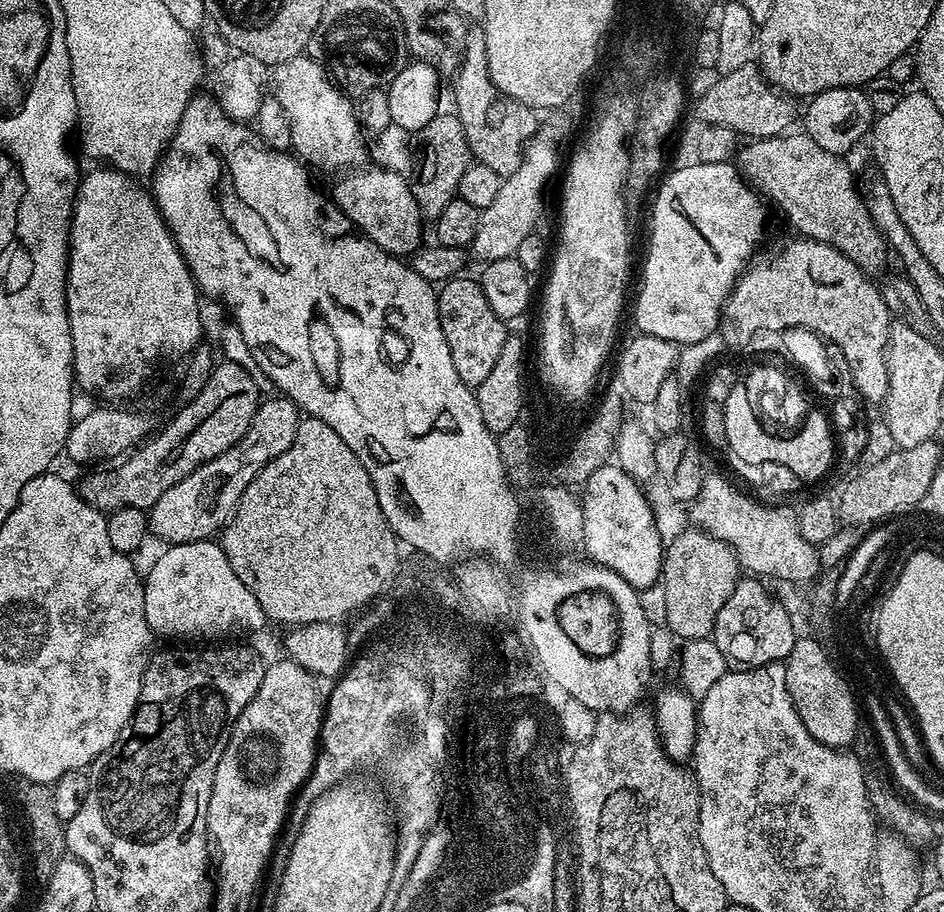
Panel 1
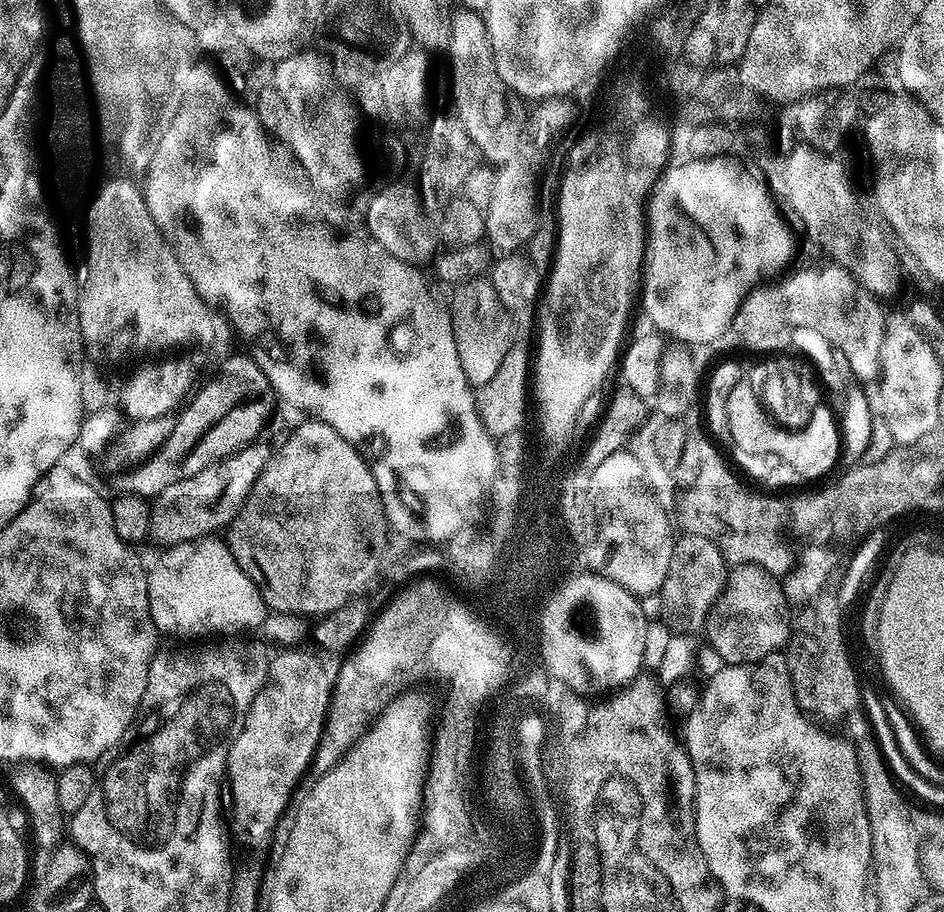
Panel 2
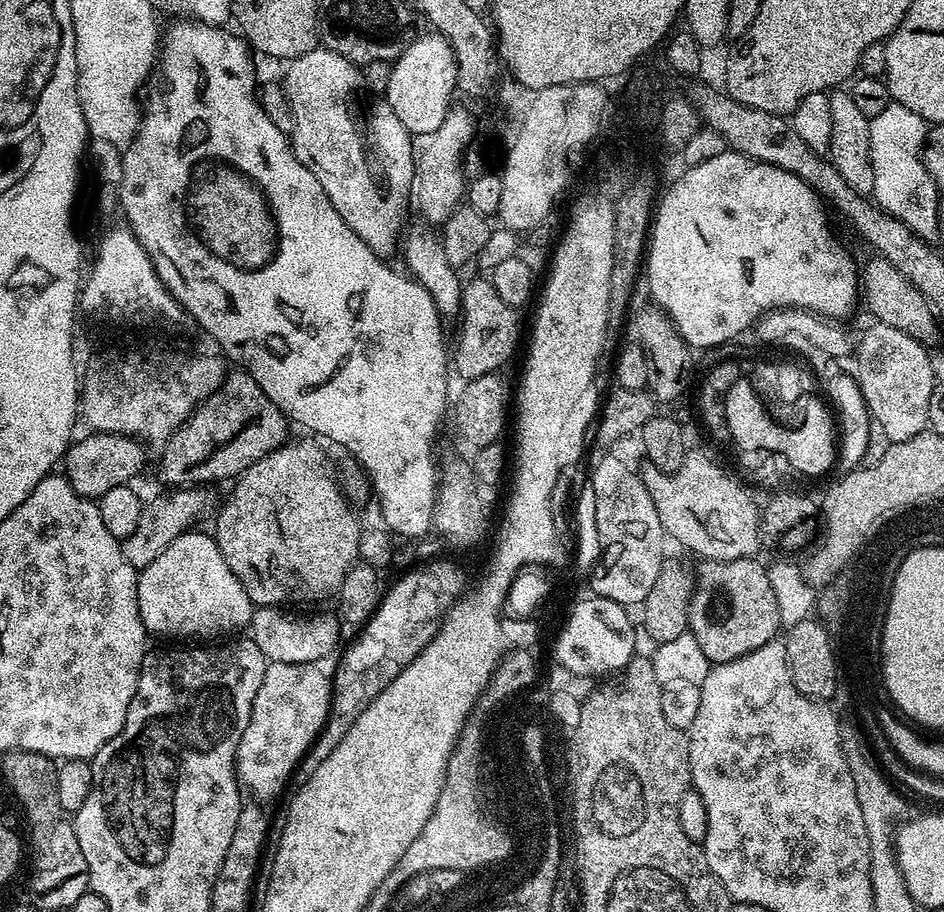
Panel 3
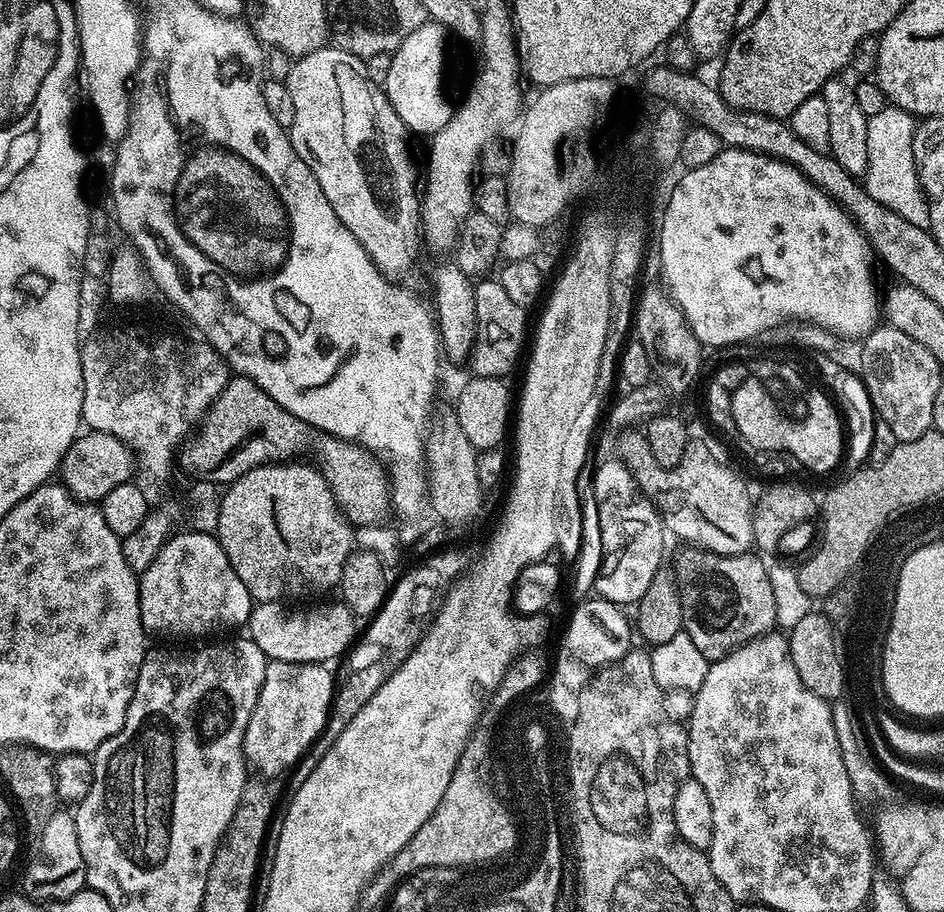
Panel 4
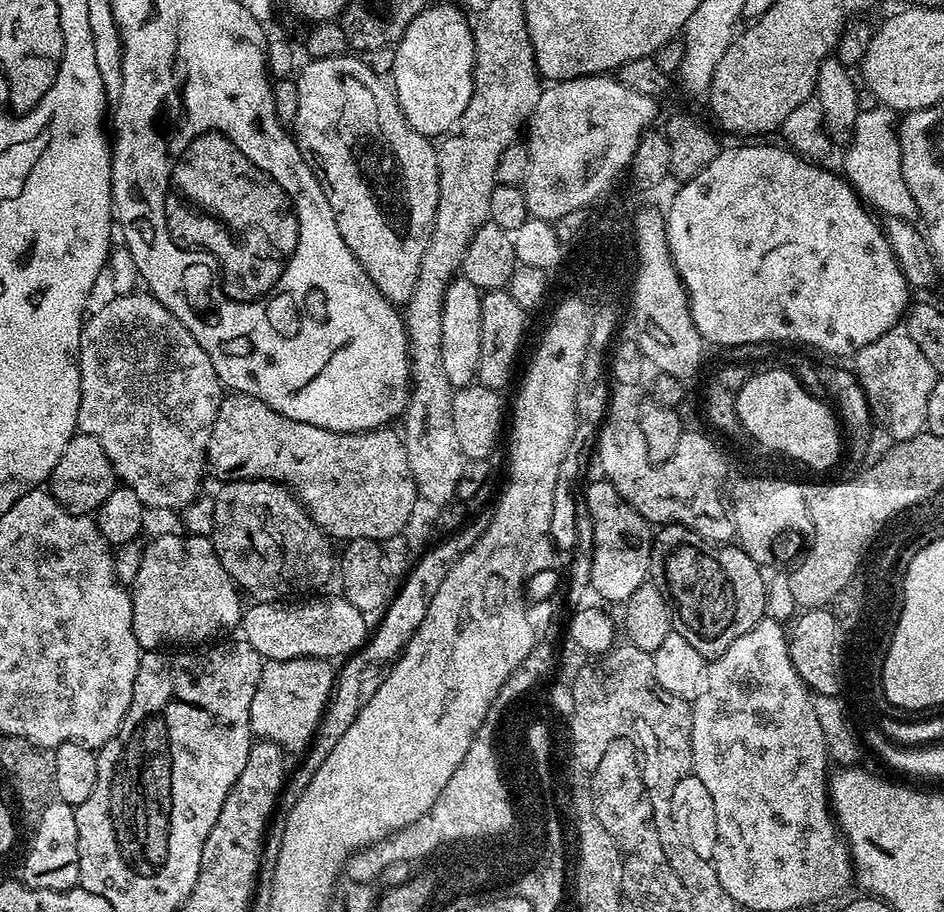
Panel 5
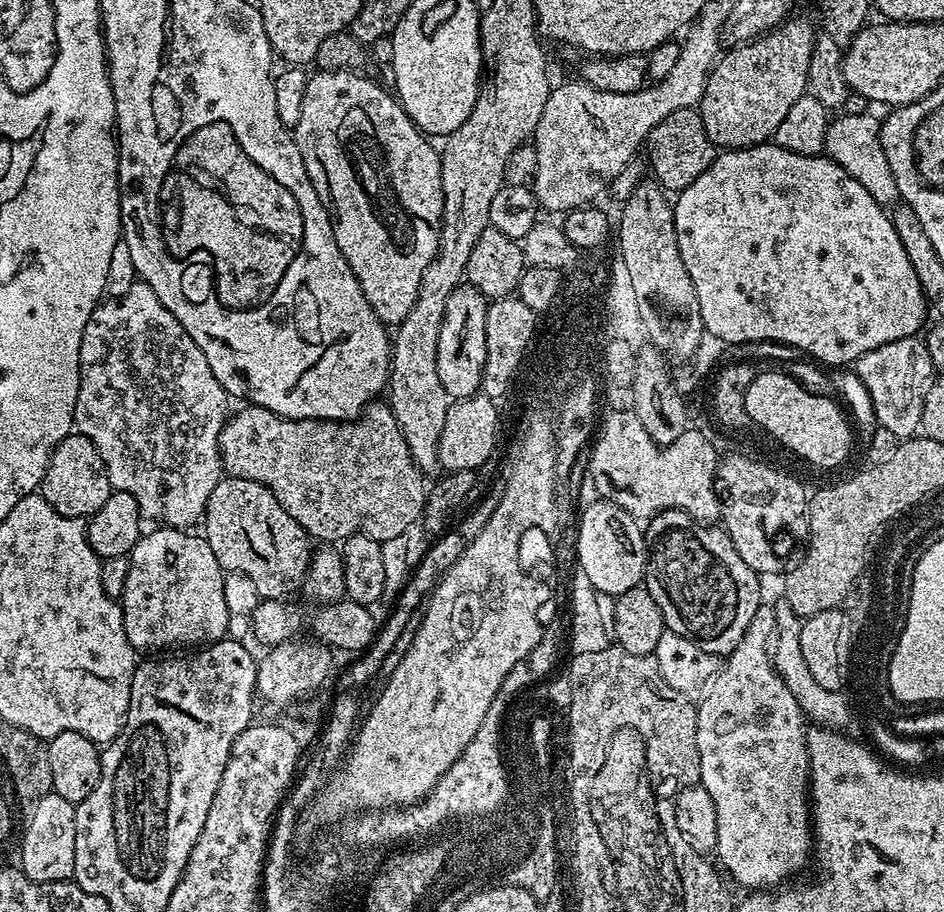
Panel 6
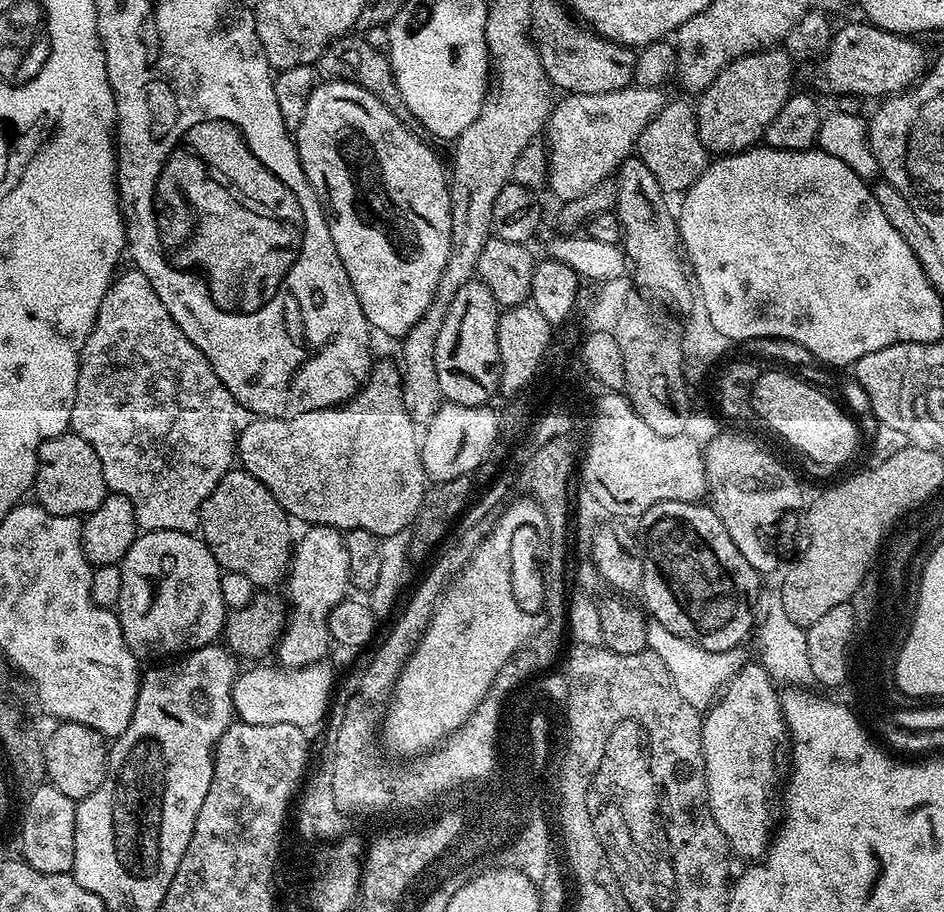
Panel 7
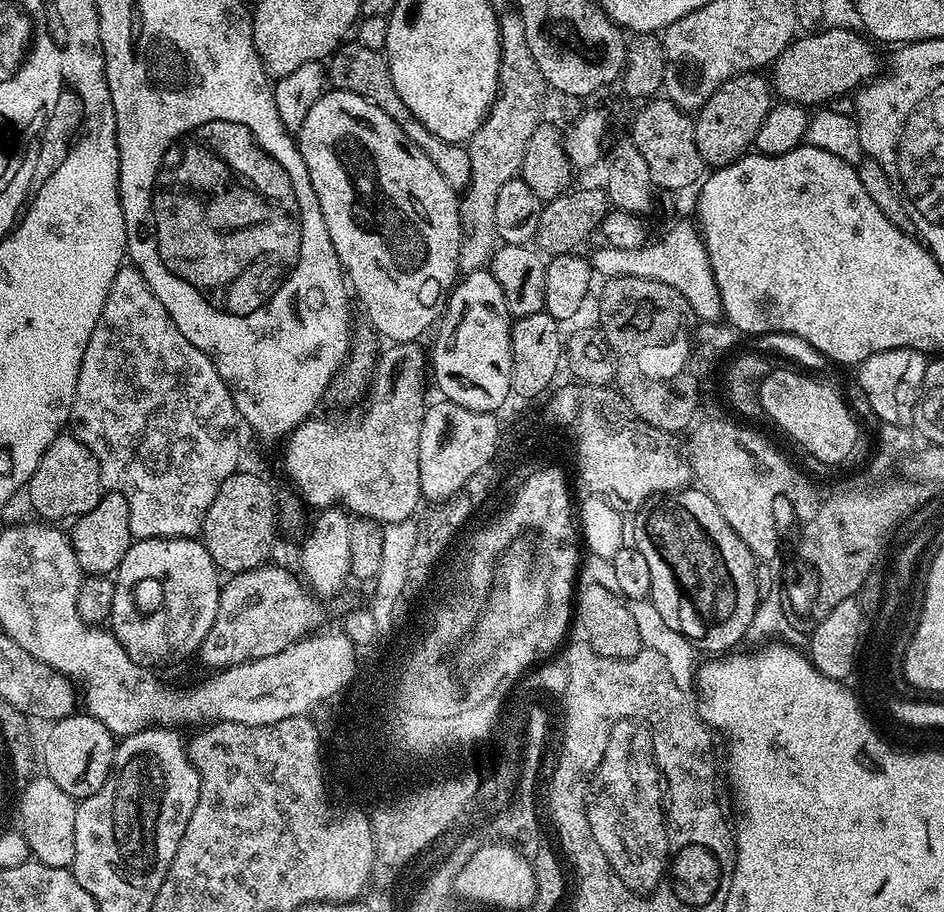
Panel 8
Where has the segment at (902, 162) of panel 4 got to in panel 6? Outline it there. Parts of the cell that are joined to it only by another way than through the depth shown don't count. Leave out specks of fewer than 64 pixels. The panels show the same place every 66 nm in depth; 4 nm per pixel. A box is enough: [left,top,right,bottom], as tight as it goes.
[823,111,898,206]

